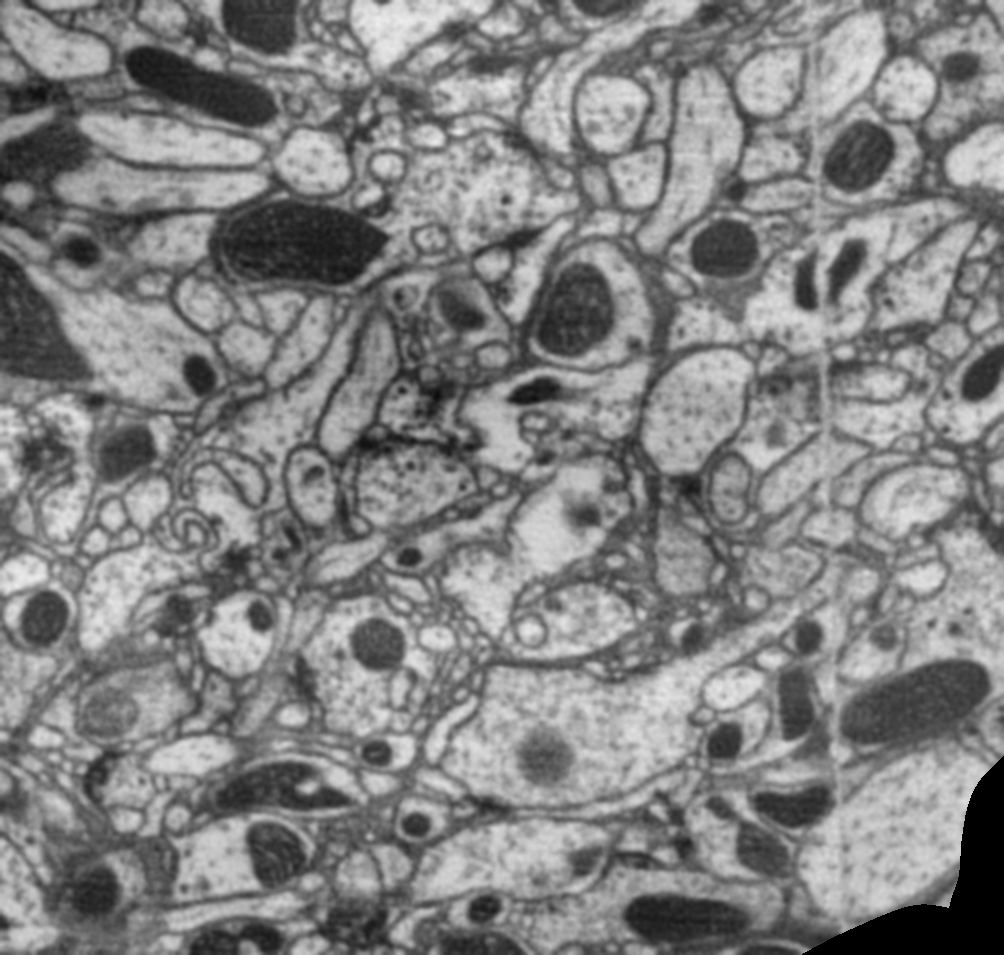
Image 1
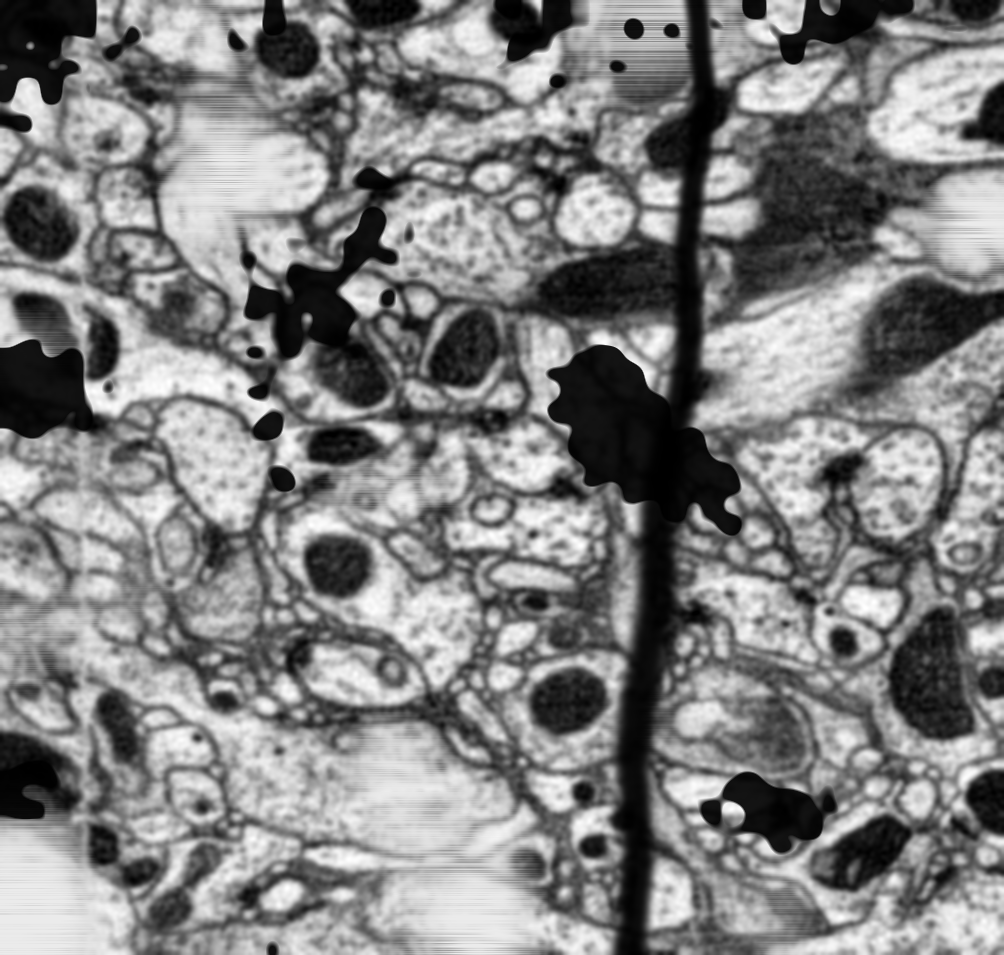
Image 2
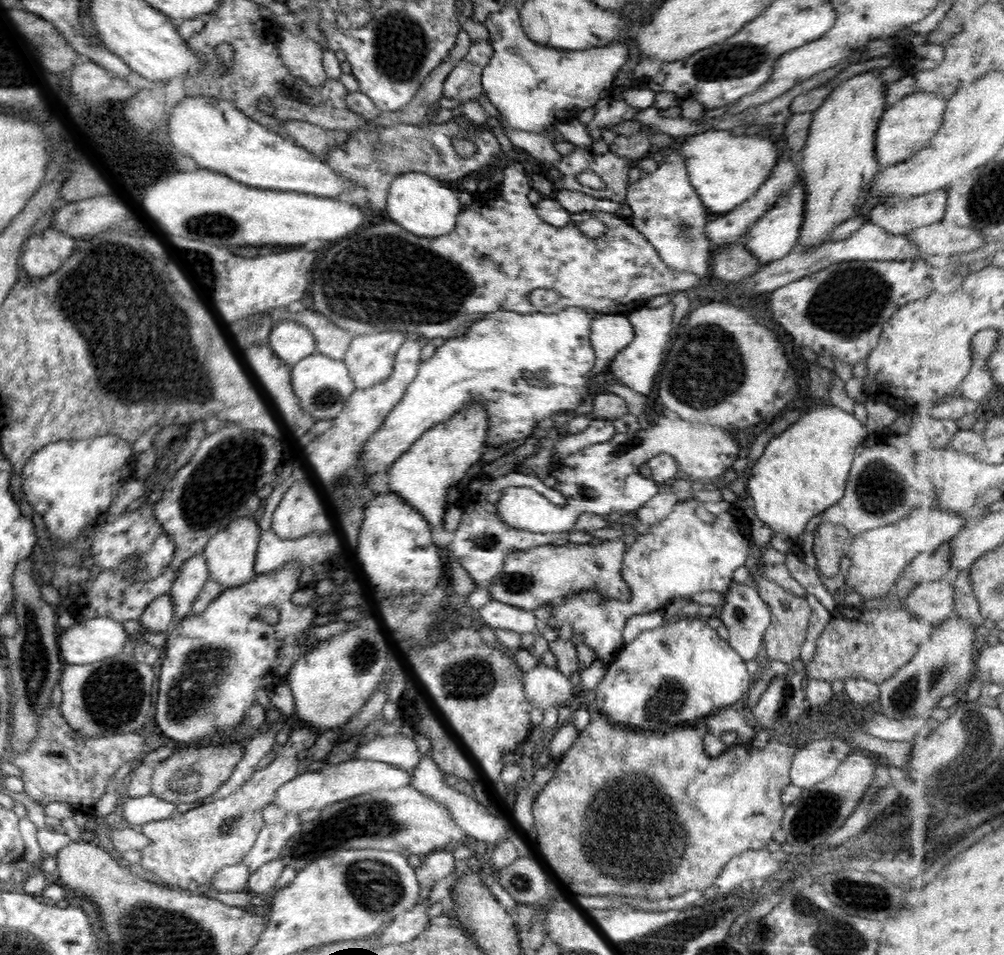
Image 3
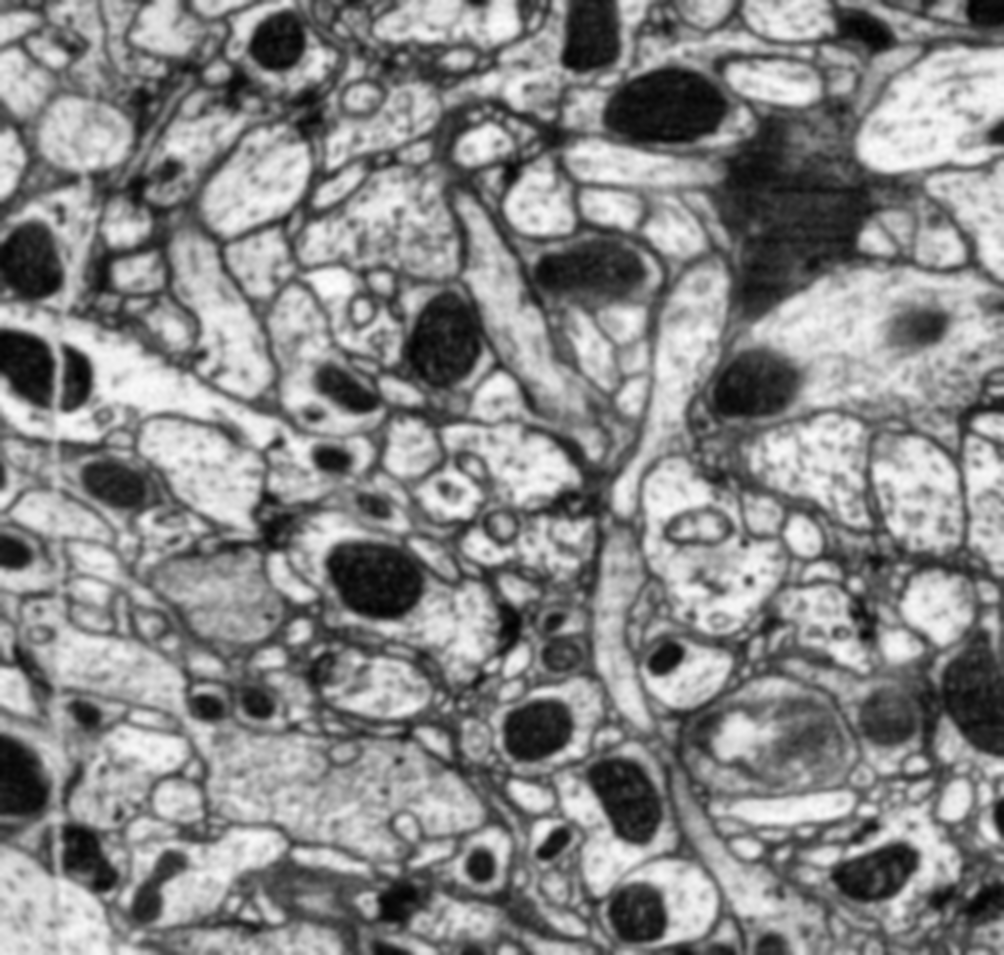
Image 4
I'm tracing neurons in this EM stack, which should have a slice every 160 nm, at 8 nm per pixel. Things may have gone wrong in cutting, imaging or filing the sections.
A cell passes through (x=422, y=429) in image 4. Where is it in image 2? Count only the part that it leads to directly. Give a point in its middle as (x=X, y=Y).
(x=409, y=455)

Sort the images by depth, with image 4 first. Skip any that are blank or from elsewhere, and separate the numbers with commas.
4, 2, 1, 3

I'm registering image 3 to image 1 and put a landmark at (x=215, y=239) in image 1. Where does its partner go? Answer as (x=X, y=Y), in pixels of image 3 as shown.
(x=318, y=270)

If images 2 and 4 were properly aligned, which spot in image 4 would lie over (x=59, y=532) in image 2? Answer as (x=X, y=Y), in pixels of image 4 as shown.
(x=34, y=537)

